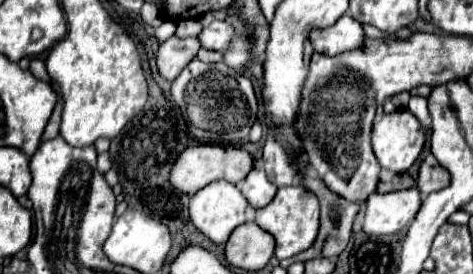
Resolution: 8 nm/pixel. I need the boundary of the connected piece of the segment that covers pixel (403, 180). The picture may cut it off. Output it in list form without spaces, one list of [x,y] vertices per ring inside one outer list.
[[[397,174],[391,182],[387,184],[379,184],[379,192],[391,192],[391,190],[405,190],[405,188],[411,188],[415,186],[415,180],[409,176],[409,174]]]

